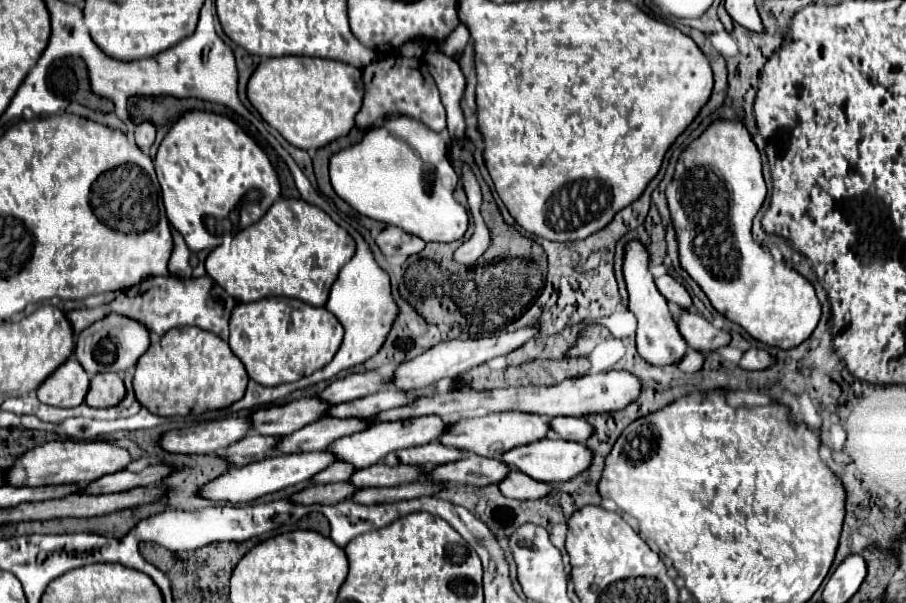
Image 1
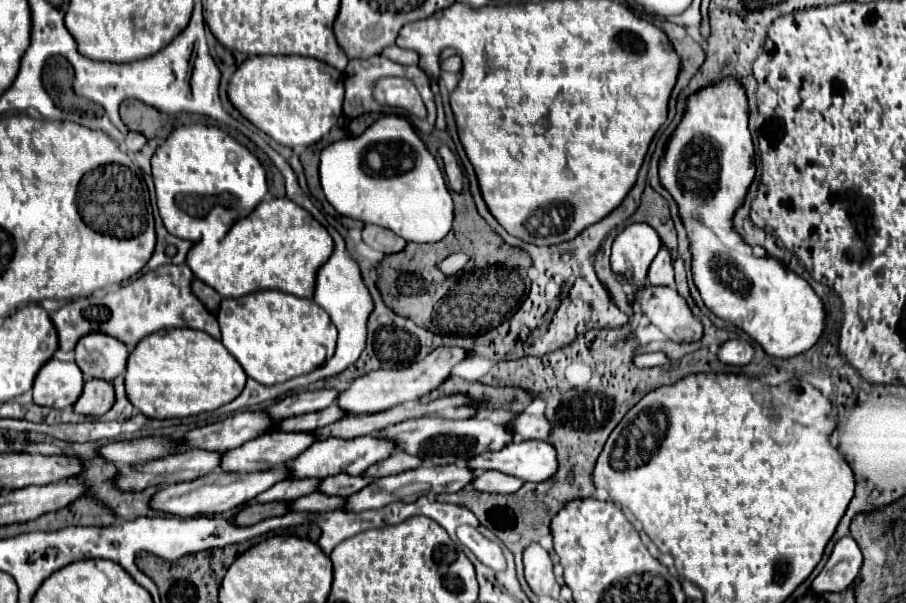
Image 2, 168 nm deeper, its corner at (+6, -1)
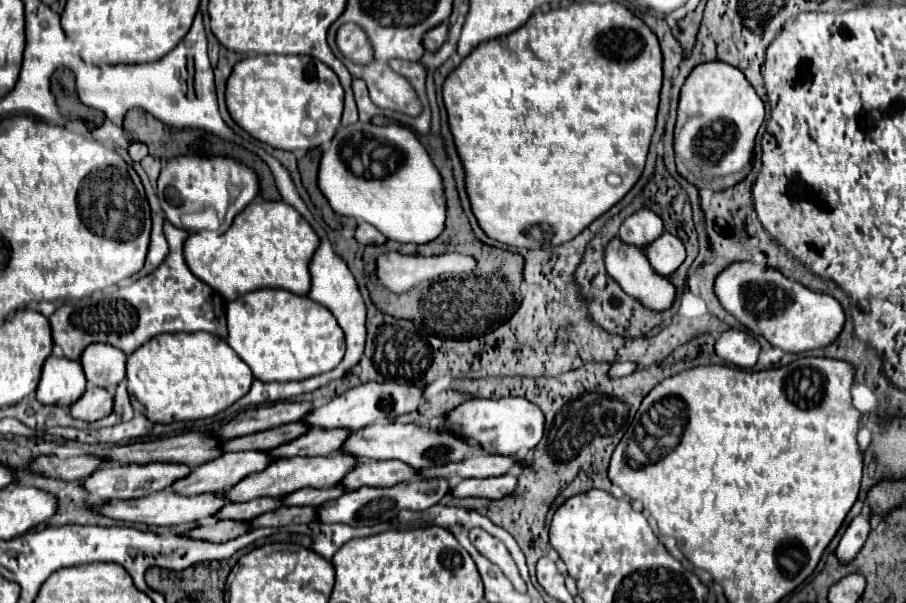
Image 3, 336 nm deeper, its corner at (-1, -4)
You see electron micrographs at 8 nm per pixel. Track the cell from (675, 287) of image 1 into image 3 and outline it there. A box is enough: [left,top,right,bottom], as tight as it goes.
[645,231,685,277]

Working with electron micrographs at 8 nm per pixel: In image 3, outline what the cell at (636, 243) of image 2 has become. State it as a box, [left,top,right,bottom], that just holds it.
[619,209,663,249]

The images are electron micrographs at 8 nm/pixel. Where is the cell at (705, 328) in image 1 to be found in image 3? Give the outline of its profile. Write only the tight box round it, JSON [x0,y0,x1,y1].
[603,237,675,311]

